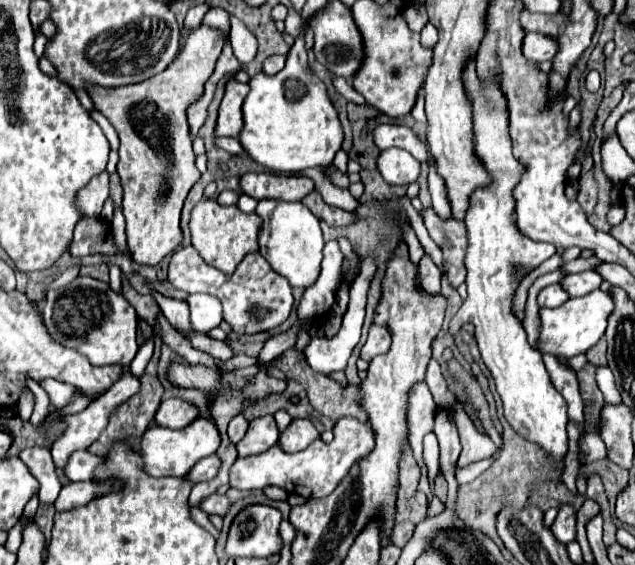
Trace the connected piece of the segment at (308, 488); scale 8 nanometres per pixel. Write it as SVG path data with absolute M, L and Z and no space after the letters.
M343 418L335 424L333 434L335 438L331 444L317 440L303 452L287 454L279 448L279 444L275 444L261 454L253 454L249 458L237 458L235 464L231 466L229 484L239 490L261 490L265 486L281 486L289 492L289 480L291 480L291 490L295 494L301 494L307 500L323 498L335 490L335 486L349 472L355 460L359 460L361 456L367 456L373 450L373 430L369 422L363 424L355 418Z

